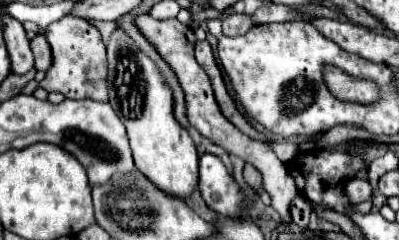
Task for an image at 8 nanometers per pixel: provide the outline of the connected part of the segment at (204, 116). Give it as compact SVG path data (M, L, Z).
M138 16L136 18L136 24L138 28L142 30L142 34L156 46L156 50L160 52L160 56L174 68L178 80L180 80L180 86L184 88L184 94L186 94L186 106L188 106L188 120L190 124L202 134L206 136L208 140L212 140L214 144L222 146L224 150L240 156L244 162L250 162L252 166L256 166L262 174L262 182L264 182L264 190L270 194L272 198L272 208L280 214L280 220L284 224L292 224L292 218L290 218L290 202L294 200L294 196L298 194L296 186L294 186L294 180L290 178L286 166L276 158L276 154L266 148L262 142L258 140L252 140L248 138L246 134L242 134L238 128L234 128L220 112L218 104L216 104L216 98L214 98L214 92L212 92L212 84L210 84L210 78L208 74L202 70L202 66L196 62L194 58L194 40L188 38L186 34L186 28L184 24L180 24L176 18L166 18L166 20L156 20L152 16Z

